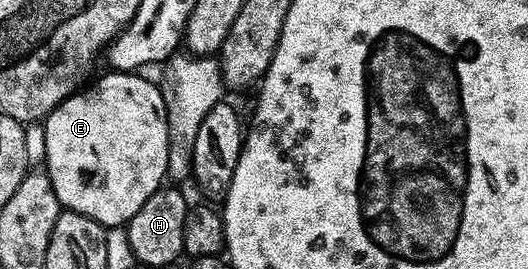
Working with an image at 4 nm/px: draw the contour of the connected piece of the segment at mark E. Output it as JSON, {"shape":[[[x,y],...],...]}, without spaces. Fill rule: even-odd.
{"shape":[[[111,70],[108,73],[108,76],[101,77],[92,88],[84,87],[82,90],[76,92],[74,96],[68,96],[66,100],[61,101],[46,116],[45,123],[42,125],[42,127],[44,126],[43,152],[47,155],[45,171],[51,180],[56,198],[59,199],[60,205],[66,211],[85,214],[104,226],[123,226],[128,221],[131,221],[133,216],[137,214],[137,210],[141,210],[144,202],[164,183],[167,176],[167,159],[169,158],[171,139],[169,138],[169,130],[167,129],[167,103],[163,101],[162,91],[158,87],[154,88],[145,77],[139,76],[143,74],[132,74],[127,70]]]}

